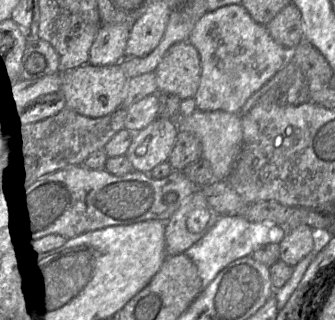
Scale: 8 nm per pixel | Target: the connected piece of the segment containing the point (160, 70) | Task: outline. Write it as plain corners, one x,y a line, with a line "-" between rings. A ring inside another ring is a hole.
188,40
172,45
155,71
158,94
173,94
181,100
194,98
200,84
201,60

